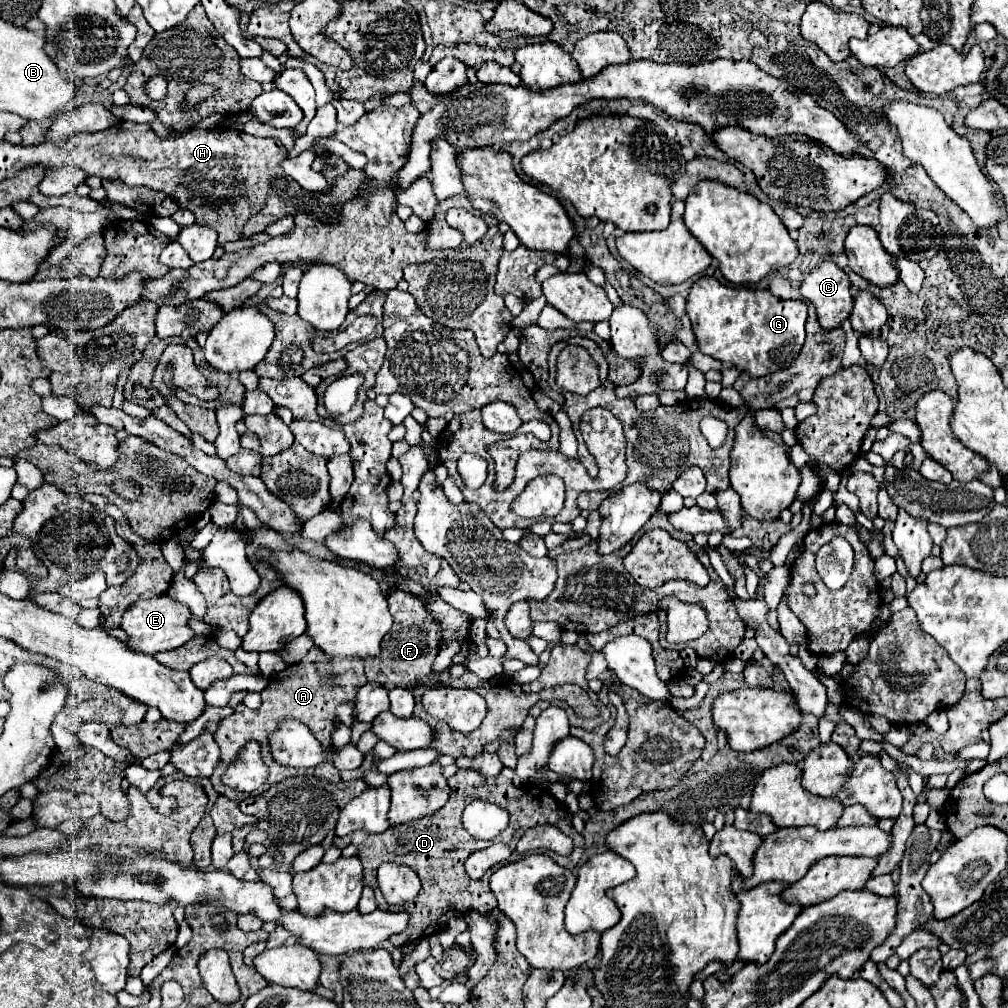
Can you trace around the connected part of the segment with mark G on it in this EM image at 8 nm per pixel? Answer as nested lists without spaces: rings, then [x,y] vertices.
[[[703,276],[693,284],[687,298],[687,314],[703,354],[733,364],[753,378],[789,368],[805,342],[807,304],[803,300],[781,300],[769,290],[729,288],[713,276]]]

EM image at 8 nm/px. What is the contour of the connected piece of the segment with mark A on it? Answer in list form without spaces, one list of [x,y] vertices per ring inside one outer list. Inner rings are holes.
[[[313,646],[313,650],[307,652],[307,656],[289,666],[287,674],[283,676],[273,676],[267,684],[267,688],[261,690],[261,698],[263,698],[263,704],[259,710],[251,710],[247,706],[237,706],[235,712],[231,716],[227,716],[225,720],[219,722],[219,728],[215,732],[215,742],[219,744],[221,748],[221,760],[217,764],[217,770],[213,772],[211,776],[211,784],[213,788],[219,792],[219,794],[225,794],[233,800],[243,800],[247,798],[249,794],[243,794],[235,788],[229,788],[221,782],[221,774],[225,772],[227,764],[233,760],[231,756],[237,756],[239,748],[245,746],[245,742],[249,740],[259,740],[261,744],[269,746],[269,736],[279,730],[281,722],[285,718],[289,720],[299,720],[303,722],[305,726],[311,728],[313,736],[323,744],[323,750],[325,750],[325,762],[321,762],[319,766],[313,766],[313,768],[291,768],[291,766],[281,766],[275,758],[271,758],[269,750],[267,752],[261,752],[263,754],[263,760],[265,764],[269,766],[269,780],[265,784],[265,788],[289,778],[289,776],[297,776],[297,774],[305,774],[305,776],[317,776],[317,778],[323,778],[332,784],[337,784],[341,780],[341,772],[333,766],[333,756],[329,756],[329,750],[333,750],[333,742],[331,742],[331,734],[337,726],[337,706],[339,704],[355,704],[355,696],[357,696],[357,690],[367,682],[364,672],[364,660],[361,658],[331,658],[329,654],[325,654],[323,650],[317,650],[317,646]],[[329,674],[335,674],[337,678],[335,680],[329,680]]]

